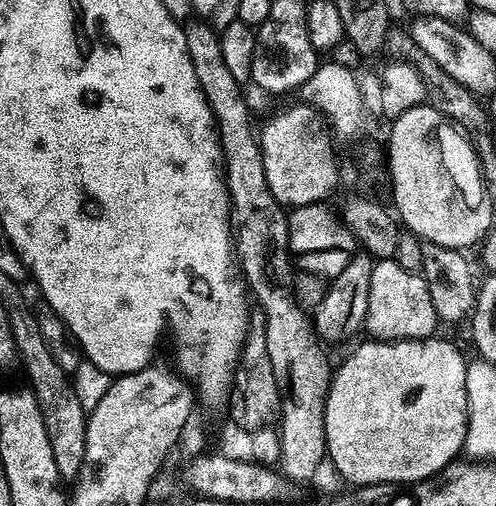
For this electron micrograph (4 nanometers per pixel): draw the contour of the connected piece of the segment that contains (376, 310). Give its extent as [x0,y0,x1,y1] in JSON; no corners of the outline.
[365,260,440,341]

